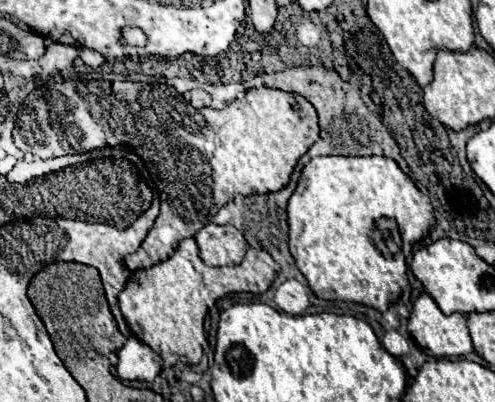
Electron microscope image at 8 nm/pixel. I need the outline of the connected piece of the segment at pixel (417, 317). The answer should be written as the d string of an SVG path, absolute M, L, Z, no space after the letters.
M421 294L413 302L413 310L411 310L407 328L413 336L413 340L419 344L419 348L429 356L453 358L453 356L465 356L469 352L473 352L473 342L471 342L471 336L469 336L469 330L467 330L465 316L463 314L445 316L429 294Z

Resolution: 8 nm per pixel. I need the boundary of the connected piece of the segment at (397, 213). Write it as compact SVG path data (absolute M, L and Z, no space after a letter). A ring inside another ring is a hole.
M317 156L311 158L299 174L297 188L287 204L287 224L291 256L317 298L359 302L385 312L409 287L405 256L412 254L416 241L429 234L435 226L435 216L427 196L419 192L395 160L387 156ZM393 220L395 226L399 226L397 234L401 234L397 246L389 248L395 254L387 258L387 234L393 230L389 228Z

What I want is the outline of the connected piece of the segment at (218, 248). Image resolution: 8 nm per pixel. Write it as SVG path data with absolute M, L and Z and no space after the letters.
M209 222L195 234L195 242L199 246L199 256L207 266L239 264L247 250L243 234L231 224L219 226Z

